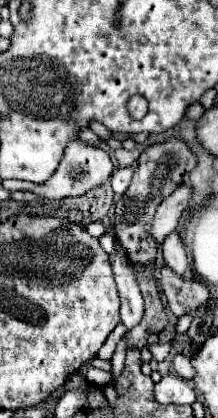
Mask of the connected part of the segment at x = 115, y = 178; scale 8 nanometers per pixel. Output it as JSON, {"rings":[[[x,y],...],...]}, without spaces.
{"rings":[[[126,167],[126,169],[116,169],[114,175],[112,175],[112,189],[114,193],[124,193],[124,189],[128,189],[130,181],[132,181],[132,173],[134,173],[134,167]]]}

